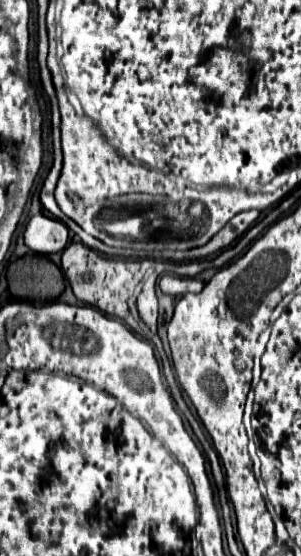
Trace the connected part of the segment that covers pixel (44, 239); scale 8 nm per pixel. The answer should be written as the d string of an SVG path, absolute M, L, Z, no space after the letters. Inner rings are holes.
M39 213L29 219L23 239L31 251L51 255L51 253L65 249L67 235L69 235L69 231L59 219L51 219L51 217Z

